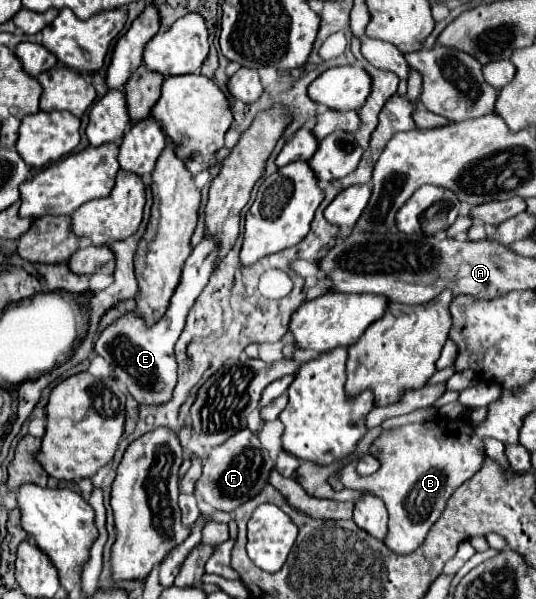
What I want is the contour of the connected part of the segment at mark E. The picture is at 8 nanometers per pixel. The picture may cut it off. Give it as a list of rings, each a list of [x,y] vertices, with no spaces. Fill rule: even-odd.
[[[204,238],[188,256],[180,282],[176,286],[176,294],[172,294],[172,302],[168,302],[168,310],[164,318],[148,326],[144,318],[140,318],[138,310],[130,310],[118,316],[110,326],[106,326],[98,340],[96,352],[114,368],[114,374],[120,382],[124,382],[128,394],[136,398],[138,404],[162,404],[172,396],[172,388],[176,386],[176,360],[174,360],[174,344],[184,328],[186,316],[192,310],[196,296],[208,284],[210,274],[214,272],[218,244],[214,240]]]

